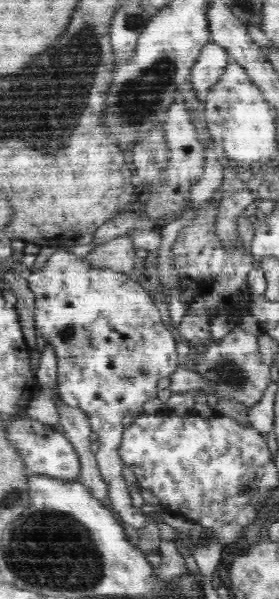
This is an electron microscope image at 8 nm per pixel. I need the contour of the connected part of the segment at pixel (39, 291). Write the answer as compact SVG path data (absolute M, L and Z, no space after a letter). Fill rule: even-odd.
M58 249L45 268L27 271L26 277L35 297L35 328L56 350L57 399L88 415L101 443L96 459L108 485L109 507L126 525L138 530L149 520L132 504L122 475L125 463L117 452L125 429L122 419L142 412L142 405L157 397L158 381L176 371L182 348L166 331L156 302L128 274L99 269L79 255Z

